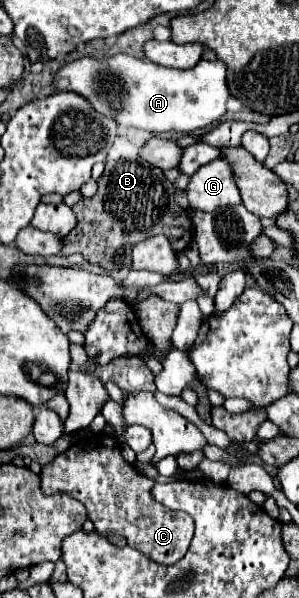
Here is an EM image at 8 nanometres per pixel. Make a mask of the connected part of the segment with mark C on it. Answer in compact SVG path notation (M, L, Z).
M95 435L89 443L83 443L83 447L71 445L41 471L43 493L67 493L81 501L99 535L121 535L127 539L127 545L153 557L153 561L171 565L189 549L193 519L183 511L171 511L159 505L151 495L153 485L153 479L145 477L123 459L121 445L111 435Z

